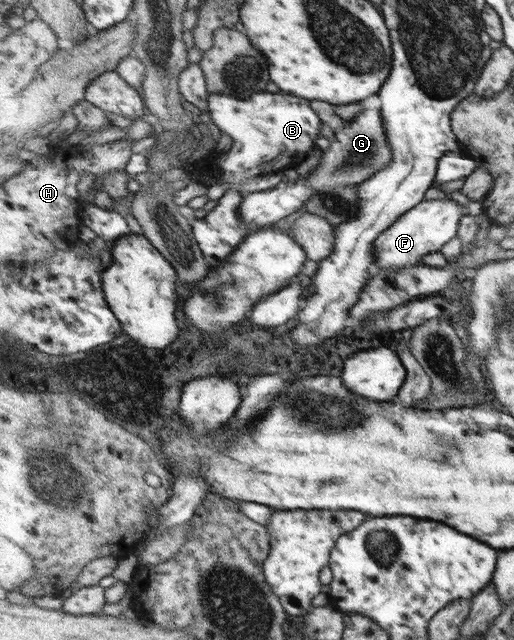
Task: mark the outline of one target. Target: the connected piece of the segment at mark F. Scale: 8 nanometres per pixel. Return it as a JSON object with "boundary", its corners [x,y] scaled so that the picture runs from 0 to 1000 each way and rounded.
{"boundary":[[[827,313],[815,322],[780,338],[753,361],[739,367],[732,377],[730,417],[724,420],[724,434],[733,422],[780,420],[782,417],[804,417],[825,414],[819,411],[831,398],[858,394],[858,389],[879,378],[893,367],[897,342],[905,336],[936,336],[946,323],[936,316],[895,319],[885,313]]]}

